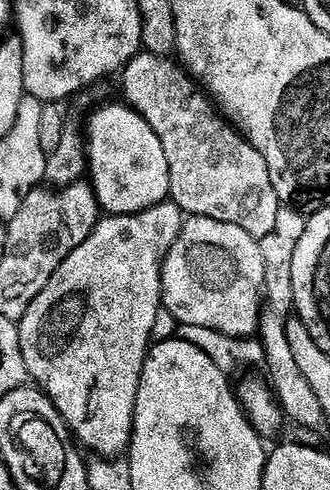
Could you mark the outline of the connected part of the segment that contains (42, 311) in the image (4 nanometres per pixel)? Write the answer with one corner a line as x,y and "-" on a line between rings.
170,199
163,201
161,205
153,205
150,209
145,209
132,215
124,215
123,217
103,216
99,220
98,226
92,231
92,235
88,239
84,239
84,243
80,243
80,247
76,247
76,251
72,251
72,255
68,255
68,259
64,259
64,263
56,271
56,275
52,275
48,287
44,287
44,291
40,291
40,295
36,295
36,299
28,307
26,314
20,319
22,340
25,348
32,354
33,380
35,377
39,381
35,382
41,386
46,396
54,402
54,406
58,408
59,414
66,420
66,424
70,426
73,436
87,450
89,450
88,448
95,449
98,452
95,454
101,455
103,458
114,459
119,455
125,454
129,450
130,442
134,436
136,399
140,391
146,358
152,348
150,336
153,335
154,328
158,325
158,312
161,314
164,309
162,303
162,264
166,262
167,253
170,252
170,248
176,243
183,224
184,210
181,204
175,203

